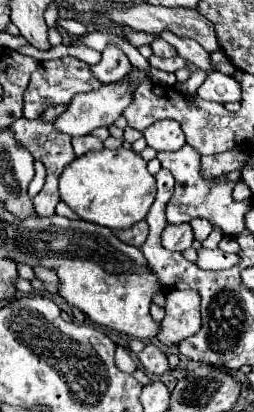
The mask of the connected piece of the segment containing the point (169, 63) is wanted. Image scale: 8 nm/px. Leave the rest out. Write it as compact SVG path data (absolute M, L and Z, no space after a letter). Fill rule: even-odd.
M150 56L150 66L152 68L160 68L160 70L166 70L166 72L176 72L180 68L186 68L188 60L180 58L180 56L174 56L174 58L158 58L158 56Z

